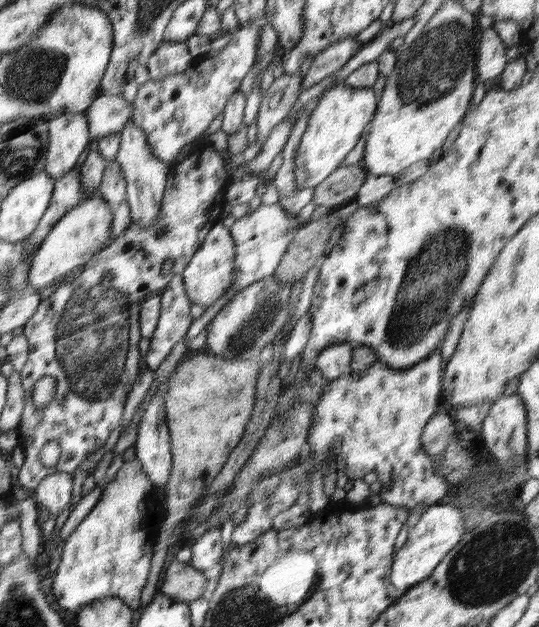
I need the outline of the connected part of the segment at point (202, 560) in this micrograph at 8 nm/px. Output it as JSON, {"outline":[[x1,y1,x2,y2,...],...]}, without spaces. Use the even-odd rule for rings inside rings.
{"outline":[[212,529,189,543,191,548,190,565,202,572,212,569,222,556,221,529]]}

